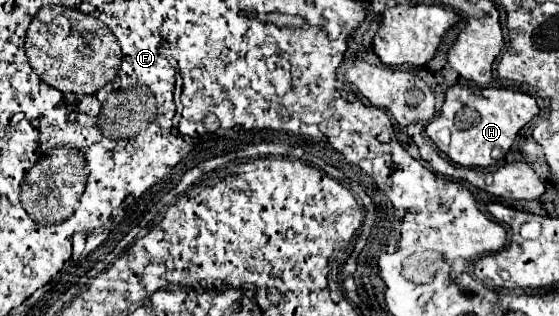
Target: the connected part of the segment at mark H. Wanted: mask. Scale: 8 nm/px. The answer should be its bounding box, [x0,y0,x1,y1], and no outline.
[427,83,539,167]

